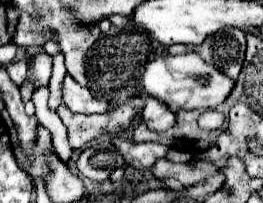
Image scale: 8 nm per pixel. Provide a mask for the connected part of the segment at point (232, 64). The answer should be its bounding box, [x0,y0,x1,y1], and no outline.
[170,29,246,79]

